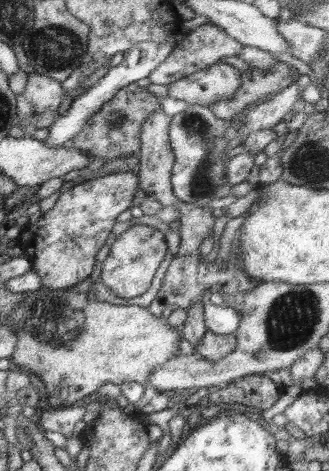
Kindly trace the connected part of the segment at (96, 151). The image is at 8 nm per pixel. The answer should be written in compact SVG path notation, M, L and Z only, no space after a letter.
M130 84L122 87L112 99L103 103L102 107L84 124L82 131L76 137L64 142L66 148L76 148L88 156L100 158L106 162L116 158L137 155L142 149L142 131L144 121L152 114L162 110L154 94L147 88Z

